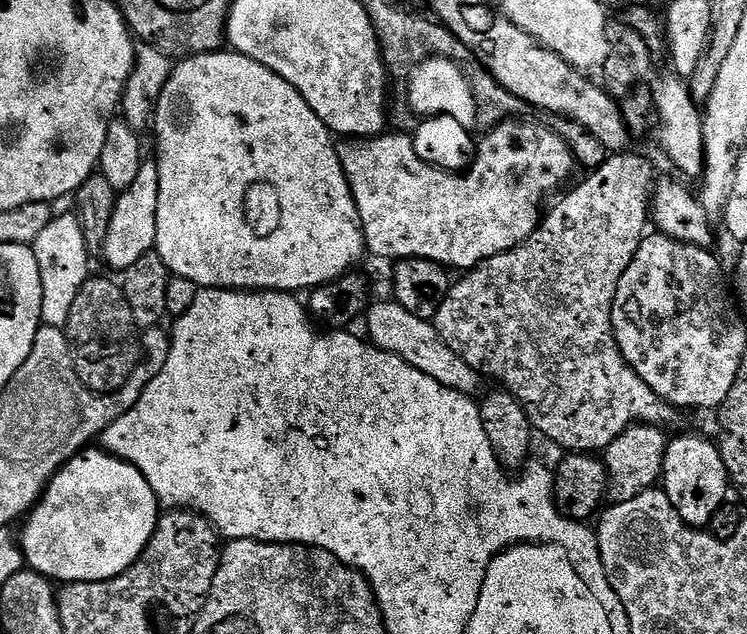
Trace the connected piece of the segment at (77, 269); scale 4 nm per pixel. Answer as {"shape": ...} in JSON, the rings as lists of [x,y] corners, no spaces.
{"shape":[[[53,215],[51,222],[38,234],[34,245],[38,258],[38,270],[42,278],[42,314],[41,325],[67,329],[70,309],[74,307],[74,298],[78,298],[78,290],[90,279],[88,259],[90,253],[86,246],[86,238],[82,238],[82,226],[79,215]]]}

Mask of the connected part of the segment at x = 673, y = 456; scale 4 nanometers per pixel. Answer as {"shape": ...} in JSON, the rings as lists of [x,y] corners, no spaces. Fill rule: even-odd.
{"shape":[[[680,436],[671,441],[665,452],[662,491],[674,502],[674,510],[691,528],[701,530],[709,527],[708,523],[716,516],[716,511],[724,504],[730,493],[728,471],[720,449],[715,443],[703,440],[700,436]]]}

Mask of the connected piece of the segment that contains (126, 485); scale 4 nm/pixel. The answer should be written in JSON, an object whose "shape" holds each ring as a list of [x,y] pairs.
{"shape":[[[92,446],[73,457],[49,482],[35,508],[23,521],[24,533],[19,533],[18,543],[24,551],[24,563],[31,571],[61,585],[93,584],[120,576],[134,566],[161,524],[162,509],[154,490],[150,490],[150,482],[142,478],[133,464]]]}

